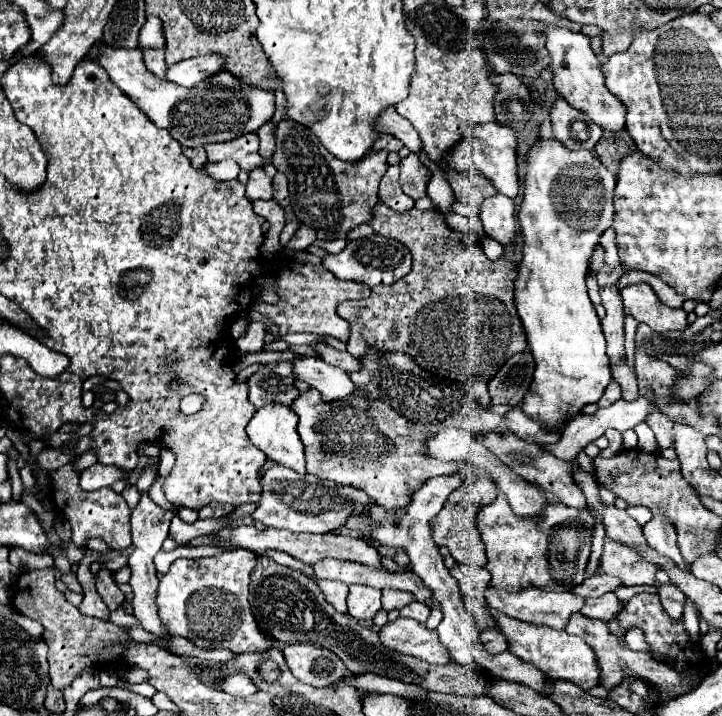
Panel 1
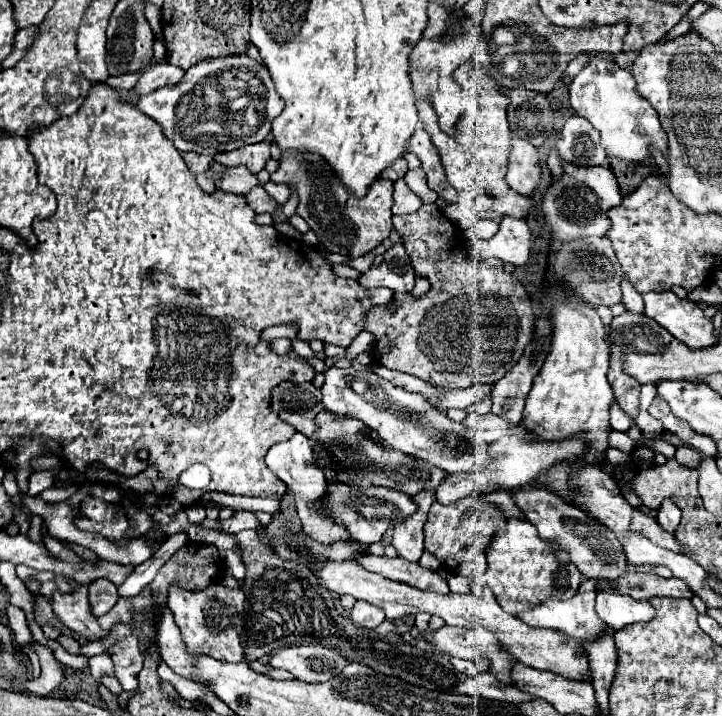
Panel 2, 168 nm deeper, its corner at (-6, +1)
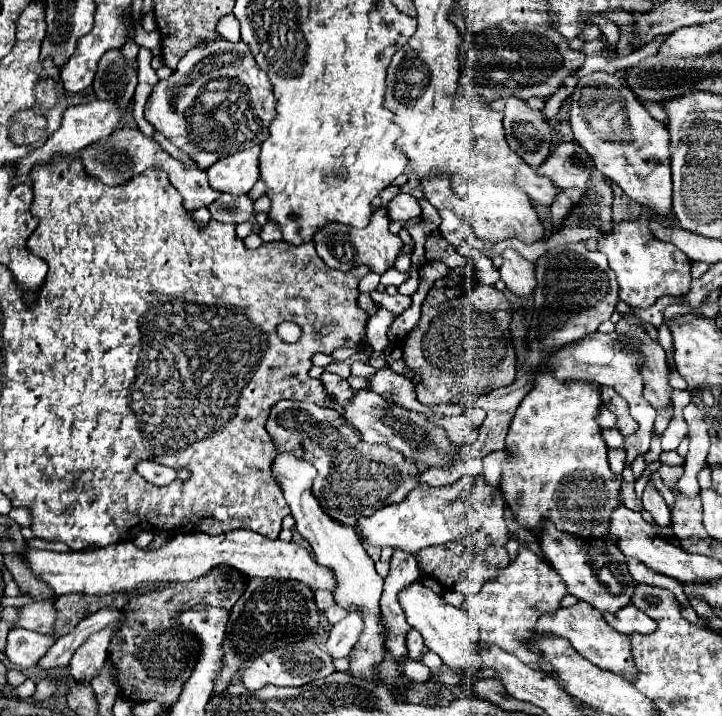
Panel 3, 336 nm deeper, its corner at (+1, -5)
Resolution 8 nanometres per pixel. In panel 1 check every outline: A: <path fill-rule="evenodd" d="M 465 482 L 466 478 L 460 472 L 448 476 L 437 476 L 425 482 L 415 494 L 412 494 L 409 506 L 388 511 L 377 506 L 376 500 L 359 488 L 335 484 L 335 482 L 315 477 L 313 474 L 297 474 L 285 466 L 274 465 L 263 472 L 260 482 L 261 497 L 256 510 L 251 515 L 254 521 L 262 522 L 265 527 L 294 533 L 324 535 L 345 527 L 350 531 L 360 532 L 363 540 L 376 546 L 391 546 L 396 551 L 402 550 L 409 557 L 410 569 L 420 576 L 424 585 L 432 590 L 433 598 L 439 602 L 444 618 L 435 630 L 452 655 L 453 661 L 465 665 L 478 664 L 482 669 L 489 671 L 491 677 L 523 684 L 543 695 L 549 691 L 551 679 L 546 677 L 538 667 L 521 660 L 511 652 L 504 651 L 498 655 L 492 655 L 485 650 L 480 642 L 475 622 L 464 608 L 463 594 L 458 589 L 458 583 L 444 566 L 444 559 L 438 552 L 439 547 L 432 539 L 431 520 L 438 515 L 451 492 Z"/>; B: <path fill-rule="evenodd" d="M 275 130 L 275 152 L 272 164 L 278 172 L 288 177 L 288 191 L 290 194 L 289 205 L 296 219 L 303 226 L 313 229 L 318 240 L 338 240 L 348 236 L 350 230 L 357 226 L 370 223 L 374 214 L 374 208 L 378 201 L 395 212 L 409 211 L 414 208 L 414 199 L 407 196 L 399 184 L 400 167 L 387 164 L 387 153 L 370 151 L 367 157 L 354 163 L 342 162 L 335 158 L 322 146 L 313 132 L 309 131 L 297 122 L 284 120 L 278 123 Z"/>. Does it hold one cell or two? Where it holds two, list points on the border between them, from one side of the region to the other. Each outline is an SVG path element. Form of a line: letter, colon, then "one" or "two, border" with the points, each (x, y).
A: two, border (376, 506), (361, 514), (353, 514), (345, 522), (345, 526)
B: two, border (388, 164), (378, 184), (377, 195), (379, 200)

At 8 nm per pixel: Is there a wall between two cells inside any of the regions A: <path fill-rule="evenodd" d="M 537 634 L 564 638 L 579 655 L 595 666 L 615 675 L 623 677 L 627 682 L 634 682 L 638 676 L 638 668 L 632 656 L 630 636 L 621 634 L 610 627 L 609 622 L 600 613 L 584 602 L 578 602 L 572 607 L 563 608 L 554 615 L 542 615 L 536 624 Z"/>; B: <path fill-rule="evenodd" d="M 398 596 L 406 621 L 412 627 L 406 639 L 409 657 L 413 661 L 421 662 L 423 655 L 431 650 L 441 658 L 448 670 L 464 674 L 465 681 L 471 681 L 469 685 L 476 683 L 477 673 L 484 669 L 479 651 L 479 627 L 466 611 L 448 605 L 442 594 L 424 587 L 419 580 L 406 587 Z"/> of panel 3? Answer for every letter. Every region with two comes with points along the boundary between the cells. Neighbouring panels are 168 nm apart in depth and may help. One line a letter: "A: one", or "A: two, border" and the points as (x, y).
A: one
B: two, border (411, 628), (418, 632), (429, 649)

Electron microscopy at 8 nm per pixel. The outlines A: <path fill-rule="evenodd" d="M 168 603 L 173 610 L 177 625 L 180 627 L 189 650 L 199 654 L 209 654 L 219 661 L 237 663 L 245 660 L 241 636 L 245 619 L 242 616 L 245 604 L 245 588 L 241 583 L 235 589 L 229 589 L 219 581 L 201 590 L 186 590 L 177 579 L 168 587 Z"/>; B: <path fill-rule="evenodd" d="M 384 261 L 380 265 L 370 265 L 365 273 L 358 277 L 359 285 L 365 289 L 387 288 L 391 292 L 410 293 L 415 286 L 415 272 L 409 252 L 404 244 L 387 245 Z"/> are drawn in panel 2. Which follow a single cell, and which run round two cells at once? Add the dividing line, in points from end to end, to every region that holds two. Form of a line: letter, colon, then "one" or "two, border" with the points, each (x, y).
A: one
B: one

